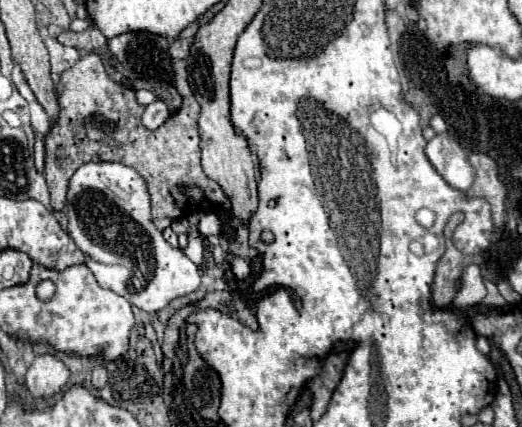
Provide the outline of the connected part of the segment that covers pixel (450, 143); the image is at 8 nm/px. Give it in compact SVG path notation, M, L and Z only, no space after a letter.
M437 134L429 140L425 148L427 158L433 162L435 170L457 190L469 190L475 180L475 170L467 160L465 150L451 134Z

